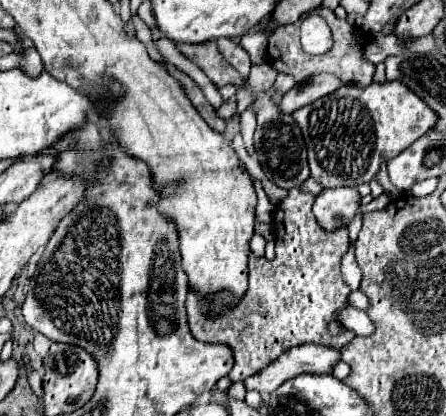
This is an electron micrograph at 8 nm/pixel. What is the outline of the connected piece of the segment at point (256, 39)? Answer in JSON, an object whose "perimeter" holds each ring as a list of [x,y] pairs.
{"perimeter":[[[262,31],[248,33],[246,37],[242,37],[240,45],[250,53],[252,65],[266,63],[266,47],[268,47],[268,35],[266,33],[262,33]]]}

